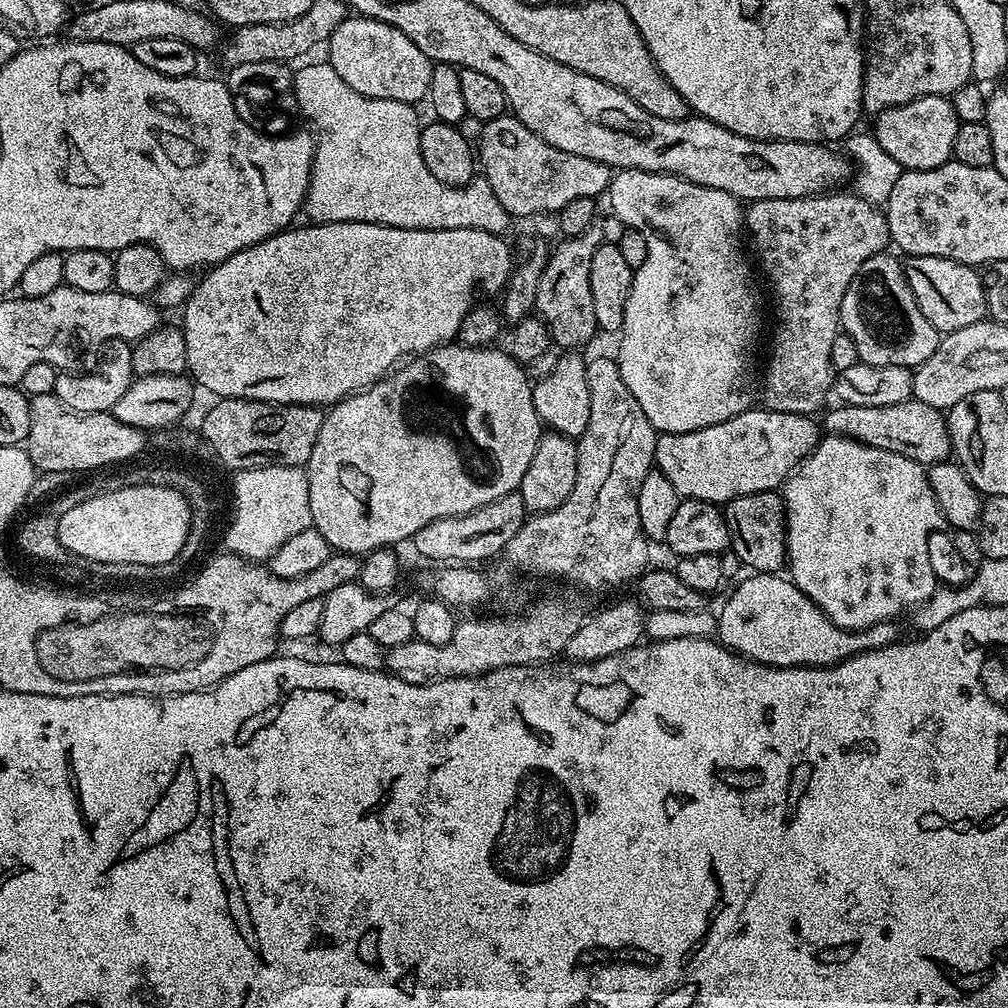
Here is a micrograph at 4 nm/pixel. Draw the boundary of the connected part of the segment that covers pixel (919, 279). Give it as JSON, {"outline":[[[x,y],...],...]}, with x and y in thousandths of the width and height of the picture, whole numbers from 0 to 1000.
{"outline":[[[901,254],[896,263],[899,280],[907,292],[907,300],[911,300],[911,308],[919,312],[930,329],[939,331],[954,327],[954,323],[969,321],[977,316],[980,301],[976,280],[973,271],[965,263],[926,254]]]}

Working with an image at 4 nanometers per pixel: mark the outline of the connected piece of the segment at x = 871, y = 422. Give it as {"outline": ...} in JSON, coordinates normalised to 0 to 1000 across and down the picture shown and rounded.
{"outline":[[[903,396],[887,403],[833,401],[828,404],[822,404],[815,416],[816,428],[825,433],[837,433],[864,444],[890,448],[915,462],[936,460],[945,451],[938,410],[927,403],[919,403],[919,399]]]}

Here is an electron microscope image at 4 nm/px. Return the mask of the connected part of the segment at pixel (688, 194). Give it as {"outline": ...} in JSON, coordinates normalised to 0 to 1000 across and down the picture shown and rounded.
{"outline":[[[614,168],[608,174],[601,191],[605,196],[606,213],[619,218],[624,226],[632,226],[641,236],[641,260],[633,264],[627,271],[625,296],[621,296],[621,315],[613,330],[615,346],[609,349],[609,356],[615,362],[617,379],[629,391],[633,403],[637,403],[637,411],[646,419],[652,430],[688,429],[700,423],[708,423],[712,419],[720,419],[725,413],[741,409],[747,404],[746,397],[746,340],[750,337],[750,328],[754,325],[754,298],[750,295],[750,286],[746,283],[746,266],[742,263],[740,246],[740,223],[738,221],[739,203],[729,198],[720,188],[708,188],[704,185],[692,185],[688,181],[679,179],[675,175],[666,175],[660,171],[642,171],[641,169]]]}

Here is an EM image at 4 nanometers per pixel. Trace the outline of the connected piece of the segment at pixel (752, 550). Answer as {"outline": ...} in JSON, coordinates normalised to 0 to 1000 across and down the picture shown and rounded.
{"outline":[[[773,487],[749,488],[722,497],[716,504],[724,526],[724,544],[735,555],[737,563],[751,567],[773,568],[780,560],[780,521],[778,497]]]}

